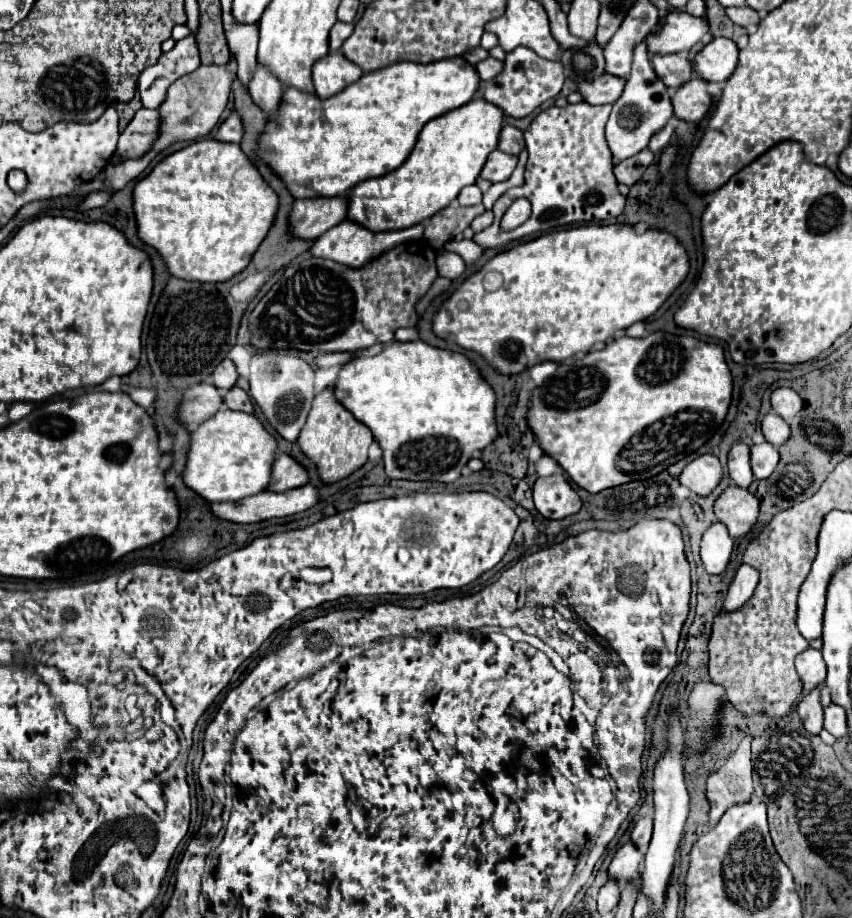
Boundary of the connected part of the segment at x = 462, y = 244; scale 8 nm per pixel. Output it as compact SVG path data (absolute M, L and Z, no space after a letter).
M463 239L463 241L449 241L449 243L445 245L445 249L459 253L465 263L475 263L475 261L481 257L481 253L483 253L483 249L477 247L477 245L475 245L473 241L469 241L469 239Z

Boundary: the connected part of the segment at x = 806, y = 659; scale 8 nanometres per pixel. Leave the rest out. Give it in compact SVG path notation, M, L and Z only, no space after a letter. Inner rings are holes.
M807 647L803 653L795 657L795 669L801 677L804 687L804 695L810 693L815 685L825 681L825 661L821 657L821 651Z

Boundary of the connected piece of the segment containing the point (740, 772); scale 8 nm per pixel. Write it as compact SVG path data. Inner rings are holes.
M747 735L727 763L707 779L707 799L711 805L711 823L715 825L729 805L749 801L753 797L753 765L751 765L751 735Z

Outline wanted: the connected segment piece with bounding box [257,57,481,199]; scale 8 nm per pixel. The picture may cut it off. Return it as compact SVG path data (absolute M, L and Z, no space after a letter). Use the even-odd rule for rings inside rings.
M453 57L429 65L399 61L397 65L364 73L357 82L329 99L319 99L317 95L307 97L307 93L299 93L297 89L285 89L275 117L267 119L267 125L259 135L257 159L281 177L293 199L345 197L357 183L397 169L411 153L423 125L469 103L477 93L479 81L481 79L473 65L469 65L463 57Z

